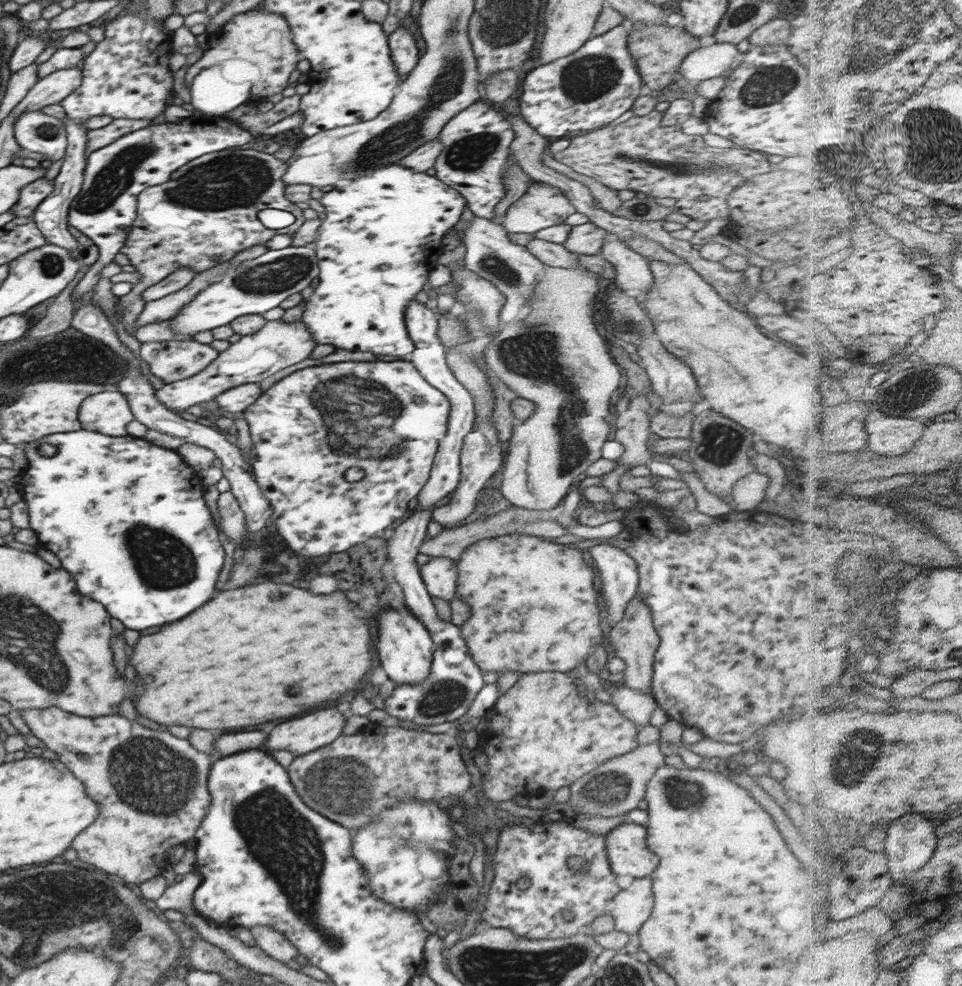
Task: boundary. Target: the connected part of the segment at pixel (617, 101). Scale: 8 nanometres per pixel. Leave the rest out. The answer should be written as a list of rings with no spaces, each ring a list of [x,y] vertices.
[[[624,23],[612,28],[606,34],[602,34],[602,36],[598,36],[594,38],[592,41],[588,40],[588,42],[584,43],[575,54],[570,54],[570,56],[559,58],[558,60],[549,62],[545,65],[535,66],[532,71],[530,71],[523,82],[523,91],[522,97],[519,102],[520,104],[520,114],[523,116],[524,120],[538,133],[543,137],[553,137],[563,138],[566,134],[570,134],[570,132],[580,132],[582,130],[584,133],[591,130],[596,130],[597,128],[602,128],[602,126],[606,126],[610,124],[610,122],[614,122],[616,118],[622,116],[624,112],[628,109],[632,108],[633,102],[636,98],[638,98],[641,94],[643,94],[642,88],[644,86],[641,81],[640,73],[638,72],[637,66],[635,65],[635,60],[632,58],[628,48],[628,34],[626,34],[626,30],[624,27]]]

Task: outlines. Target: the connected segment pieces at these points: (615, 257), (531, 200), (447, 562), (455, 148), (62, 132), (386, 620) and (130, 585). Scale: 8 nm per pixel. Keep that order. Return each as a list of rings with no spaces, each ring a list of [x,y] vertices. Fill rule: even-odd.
[[[608,232],[606,236],[601,255],[616,269],[613,283],[620,290],[633,293],[644,309],[642,301],[646,298],[648,290],[652,290],[654,282],[648,260],[631,250],[626,242],[612,232]]]
[[[547,183],[530,185],[527,191],[507,208],[502,228],[506,232],[534,235],[544,228],[562,224],[574,212],[576,208],[561,188]]]
[[[432,557],[420,568],[422,580],[432,598],[438,597],[449,603],[457,589],[457,563],[450,557]]]
[[[481,97],[468,108],[461,110],[439,132],[443,144],[441,154],[436,159],[436,178],[451,186],[466,198],[467,207],[476,217],[494,218],[496,206],[505,197],[505,172],[510,145],[515,137],[510,118],[497,107]]]
[[[26,111],[14,121],[16,142],[22,149],[44,155],[42,164],[60,160],[67,149],[67,130],[63,119],[51,117],[40,111]]]
[[[402,603],[392,605],[388,610],[378,612],[378,660],[388,674],[386,678],[394,680],[397,685],[415,685],[421,683],[430,672],[433,661],[433,640],[423,622],[412,613],[400,609]]]
[[[82,428],[74,432],[64,431],[40,437],[38,440],[26,443],[24,450],[29,464],[17,485],[20,487],[22,500],[27,502],[30,528],[39,538],[39,547],[54,552],[60,558],[62,568],[72,574],[72,578],[76,580],[78,592],[82,596],[88,596],[96,602],[102,602],[106,612],[112,618],[118,618],[126,628],[148,630],[148,628],[164,626],[164,624],[170,624],[170,622],[176,622],[176,620],[188,616],[190,612],[204,606],[216,594],[216,580],[218,580],[218,574],[220,574],[224,564],[224,548],[218,539],[216,525],[214,525],[210,510],[203,497],[205,484],[202,482],[201,475],[186,464],[176,450],[160,448],[160,446],[148,444],[148,442],[128,434],[114,438],[114,436],[104,436],[104,434]],[[41,444],[56,446],[58,454],[52,457],[39,455],[38,447]]]

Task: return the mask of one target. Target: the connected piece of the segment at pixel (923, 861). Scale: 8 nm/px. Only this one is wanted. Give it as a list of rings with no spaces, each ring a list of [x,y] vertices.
[[[923,812],[908,814],[906,818],[899,818],[891,823],[888,830],[885,848],[889,855],[889,870],[898,884],[916,873],[924,870],[937,854],[940,839],[936,834],[936,826],[930,822],[928,815]]]

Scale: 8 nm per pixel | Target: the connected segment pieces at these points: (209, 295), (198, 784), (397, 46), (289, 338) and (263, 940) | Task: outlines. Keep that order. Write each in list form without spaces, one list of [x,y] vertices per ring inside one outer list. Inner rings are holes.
[[[288,246],[288,248],[267,249],[265,254],[245,261],[234,267],[218,282],[211,284],[171,320],[175,333],[194,336],[204,330],[217,329],[229,325],[235,318],[246,315],[262,315],[280,307],[280,303],[290,295],[301,293],[308,286],[315,287],[319,282],[318,260],[315,251],[306,246]]]
[[[50,708],[22,710],[22,719],[26,721],[30,733],[40,739],[47,750],[58,754],[70,772],[74,772],[76,778],[84,782],[90,798],[100,802],[100,818],[82,830],[82,834],[78,834],[78,838],[72,842],[72,848],[78,852],[78,858],[82,862],[102,868],[110,872],[111,876],[120,877],[136,888],[160,875],[165,866],[170,864],[170,848],[194,841],[196,831],[211,803],[207,779],[212,759],[208,754],[192,748],[189,740],[176,738],[169,732],[148,730],[116,715],[86,718]]]
[[[398,27],[388,37],[392,60],[400,75],[408,74],[418,62],[418,48],[413,36],[414,29]]]
[[[282,320],[266,321],[260,330],[241,337],[226,350],[220,352],[218,358],[214,358],[214,362],[210,363],[202,372],[184,380],[165,383],[162,388],[155,391],[155,395],[171,411],[184,411],[190,406],[199,405],[200,402],[213,400],[214,397],[231,388],[260,383],[278,371],[306,360],[312,354],[315,346],[317,346],[317,342],[302,321],[290,323]]]
[[[254,925],[250,931],[256,940],[256,946],[278,962],[286,963],[299,954],[298,949],[286,936],[270,925]]]

